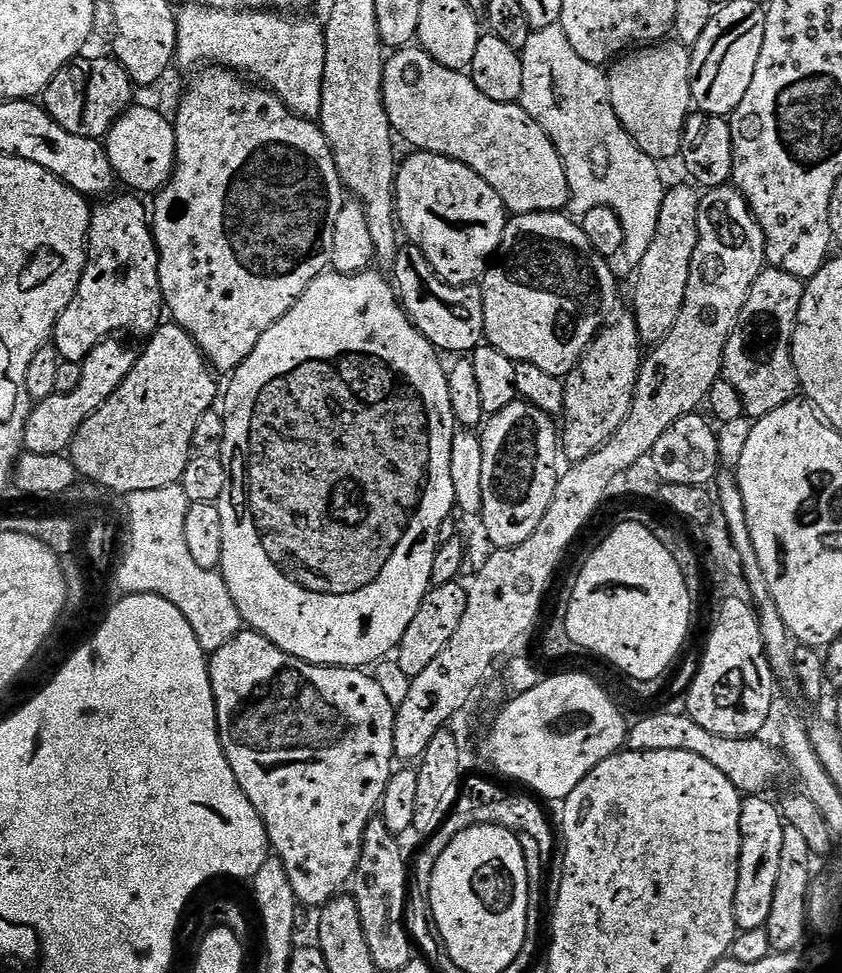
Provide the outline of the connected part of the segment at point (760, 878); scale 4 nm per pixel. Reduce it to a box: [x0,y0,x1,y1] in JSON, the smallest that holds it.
[733,794,785,930]

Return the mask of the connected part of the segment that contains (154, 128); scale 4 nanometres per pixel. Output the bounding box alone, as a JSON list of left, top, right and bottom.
[106,106,176,194]

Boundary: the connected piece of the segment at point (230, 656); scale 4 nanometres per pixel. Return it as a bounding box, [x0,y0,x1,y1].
[208,630,396,910]

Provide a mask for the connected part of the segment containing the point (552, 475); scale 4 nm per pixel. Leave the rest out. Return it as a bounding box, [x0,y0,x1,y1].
[478,399,558,549]

